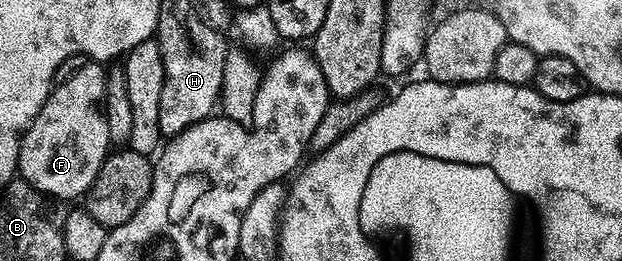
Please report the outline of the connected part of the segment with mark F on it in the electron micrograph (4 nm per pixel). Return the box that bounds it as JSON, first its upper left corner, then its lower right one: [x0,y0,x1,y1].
[20,63,111,199]

